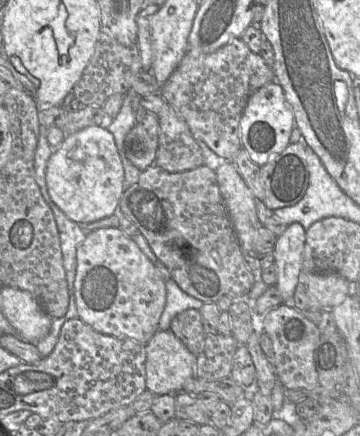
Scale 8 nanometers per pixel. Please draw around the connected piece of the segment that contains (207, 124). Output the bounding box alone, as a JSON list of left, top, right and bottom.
[160,38,274,160]

